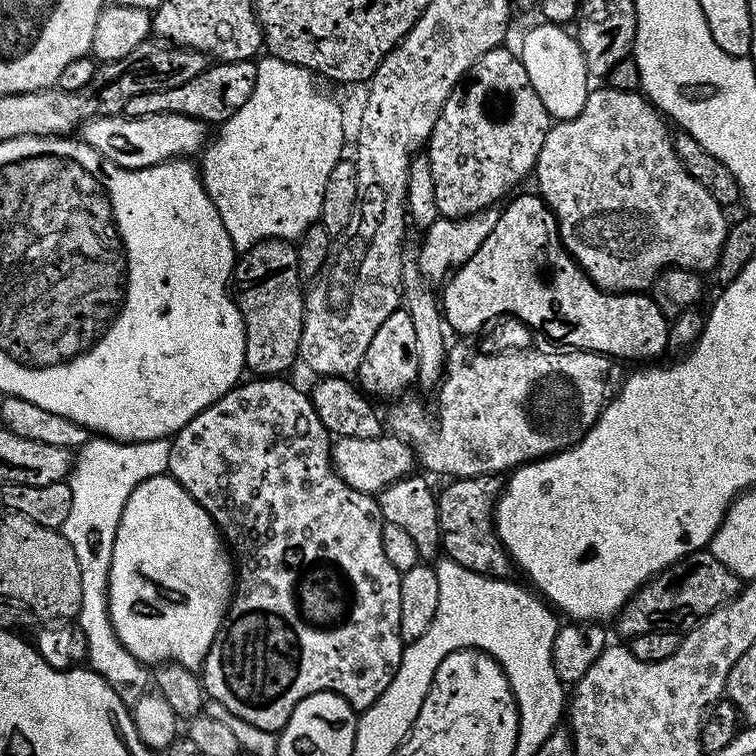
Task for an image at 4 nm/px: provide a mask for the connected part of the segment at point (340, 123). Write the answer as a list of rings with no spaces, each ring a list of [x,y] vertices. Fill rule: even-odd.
[[[271,54],[261,55],[255,61],[255,66],[256,81],[250,98],[246,98],[246,103],[232,116],[223,121],[225,124],[221,126],[220,133],[216,136],[216,141],[214,141],[214,136],[211,143],[203,149],[198,160],[200,180],[204,184],[206,194],[210,198],[210,202],[214,202],[214,206],[222,218],[222,226],[226,226],[226,234],[230,234],[230,242],[233,248],[240,254],[247,252],[249,248],[253,248],[260,240],[295,241],[311,224],[317,223],[322,214],[322,194],[326,194],[326,181],[330,179],[330,170],[334,170],[336,163],[345,155],[344,112],[340,109],[338,101],[331,100],[326,93],[320,92],[319,86],[316,85],[317,77],[313,73],[309,72],[307,68],[280,60],[277,56]]]

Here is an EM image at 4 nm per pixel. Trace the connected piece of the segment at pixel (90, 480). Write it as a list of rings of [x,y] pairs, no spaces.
[[[89,438],[80,448],[75,449],[72,470],[67,479],[70,486],[70,515],[62,529],[66,542],[74,546],[74,555],[78,558],[78,570],[82,570],[82,606],[77,616],[80,629],[86,634],[88,658],[87,663],[93,671],[99,673],[104,681],[118,695],[124,705],[131,708],[136,705],[150,686],[149,669],[136,660],[121,644],[110,622],[108,614],[108,579],[110,578],[110,562],[114,554],[114,538],[118,534],[118,526],[122,518],[122,510],[134,494],[134,490],[146,478],[163,476],[167,473],[170,462],[170,443],[167,439],[147,440],[146,442],[123,443],[107,438]]]

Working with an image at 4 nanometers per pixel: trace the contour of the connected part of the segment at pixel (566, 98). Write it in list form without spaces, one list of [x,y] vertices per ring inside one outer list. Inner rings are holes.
[[[540,22],[537,28],[525,34],[518,47],[518,55],[526,66],[526,74],[530,74],[530,86],[534,86],[538,98],[542,98],[542,106],[546,106],[553,121],[574,118],[582,106],[586,106],[590,91],[588,67],[582,58],[580,43],[567,27]]]

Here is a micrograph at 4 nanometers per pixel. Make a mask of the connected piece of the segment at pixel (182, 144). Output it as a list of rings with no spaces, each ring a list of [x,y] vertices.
[[[184,110],[147,112],[145,116],[99,116],[81,124],[78,136],[86,146],[98,150],[102,158],[110,158],[118,166],[149,168],[167,160],[195,157],[205,147],[208,128],[192,116]]]

